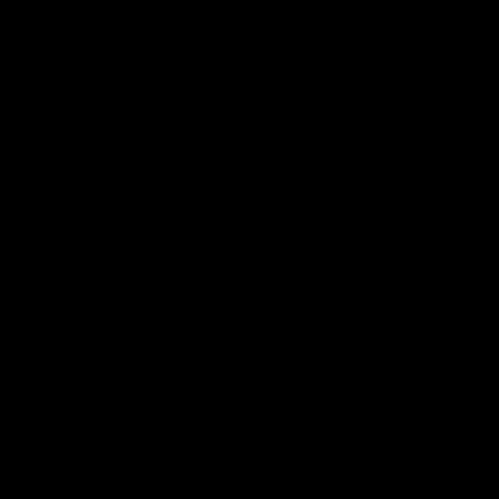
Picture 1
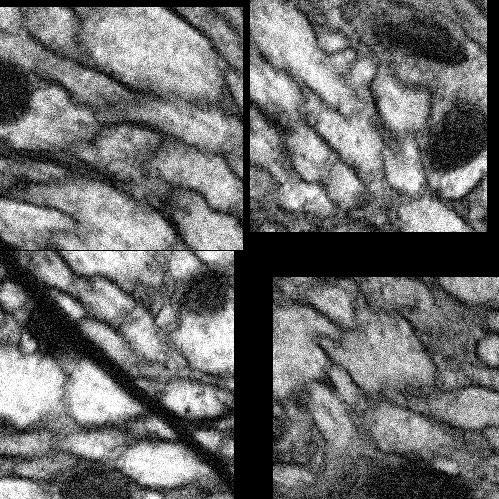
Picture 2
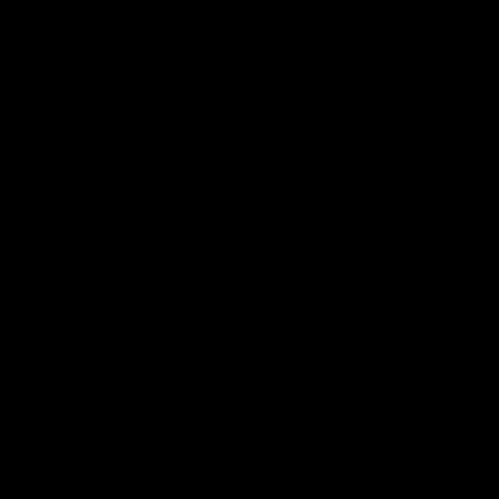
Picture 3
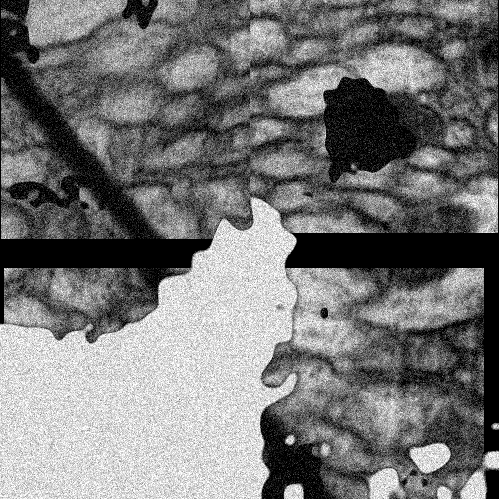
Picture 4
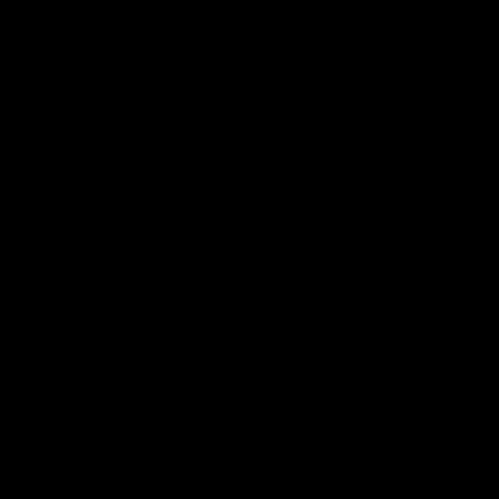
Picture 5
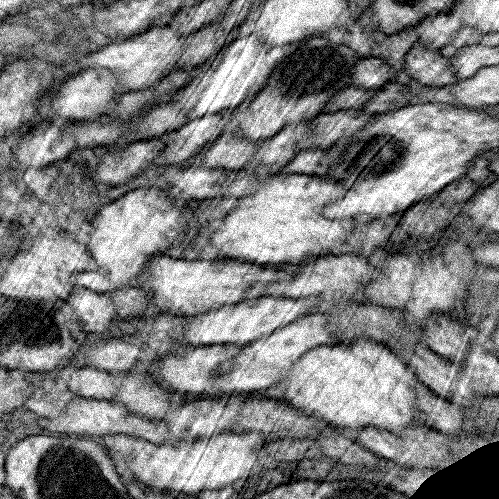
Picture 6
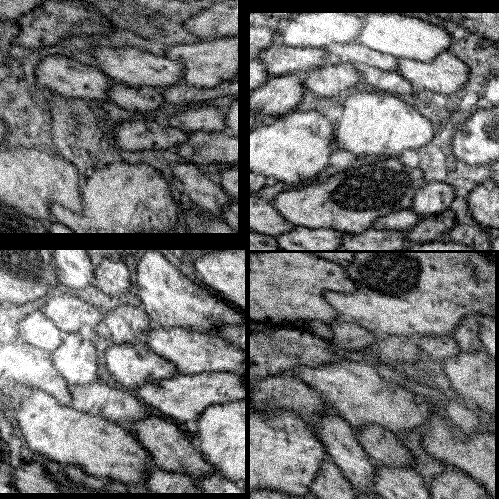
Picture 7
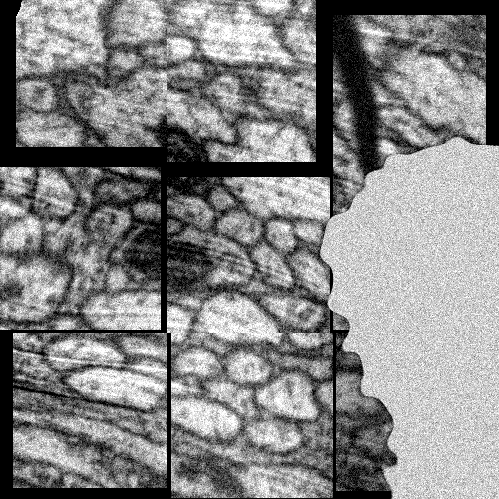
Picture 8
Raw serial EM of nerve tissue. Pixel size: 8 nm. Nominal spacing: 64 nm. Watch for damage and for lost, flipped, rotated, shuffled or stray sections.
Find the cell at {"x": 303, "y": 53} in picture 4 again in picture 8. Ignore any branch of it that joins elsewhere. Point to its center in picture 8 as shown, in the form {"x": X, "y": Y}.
{"x": 243, "y": 364}

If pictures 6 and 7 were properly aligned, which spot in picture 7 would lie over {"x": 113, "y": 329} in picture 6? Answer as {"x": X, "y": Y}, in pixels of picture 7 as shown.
{"x": 94, "y": 297}

